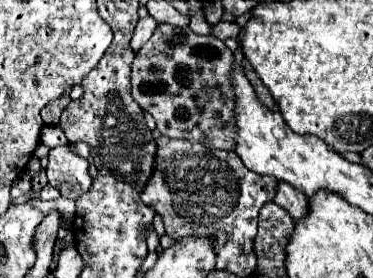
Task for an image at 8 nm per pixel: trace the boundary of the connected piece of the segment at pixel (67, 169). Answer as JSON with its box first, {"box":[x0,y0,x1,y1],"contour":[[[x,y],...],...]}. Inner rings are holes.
{"box":[47,143,91,199],"contour":[[[69,143],[61,147],[53,147],[49,151],[47,165],[47,181],[55,189],[61,191],[63,197],[77,199],[91,187],[91,177],[87,173],[87,159],[79,157]]]}

